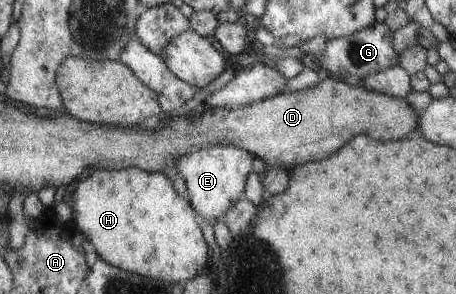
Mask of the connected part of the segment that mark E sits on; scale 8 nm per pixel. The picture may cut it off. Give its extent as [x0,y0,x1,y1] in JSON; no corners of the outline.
[173,144,254,222]

